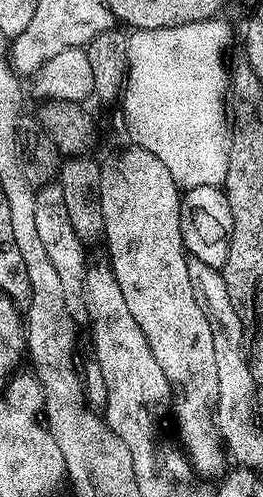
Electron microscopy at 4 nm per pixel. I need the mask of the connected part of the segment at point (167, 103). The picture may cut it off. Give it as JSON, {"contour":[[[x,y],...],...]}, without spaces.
{"contour":[[[221,17],[201,20],[196,23],[181,24],[176,27],[162,27],[156,30],[147,28],[135,29],[126,36],[128,46],[128,66],[126,67],[126,86],[120,97],[122,112],[126,115],[126,132],[131,136],[133,143],[139,148],[148,150],[148,154],[156,154],[164,166],[168,166],[168,174],[172,174],[179,189],[185,190],[196,186],[212,186],[213,188],[225,185],[228,174],[228,158],[230,157],[230,126],[228,123],[228,104],[224,93],[228,88],[228,64],[222,61],[222,51],[226,48],[232,36],[231,26]]]}

